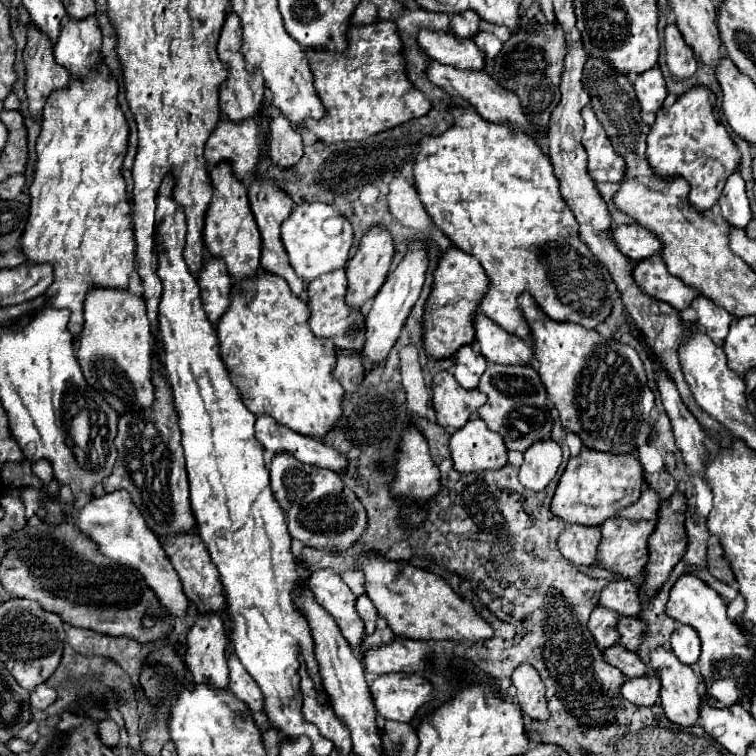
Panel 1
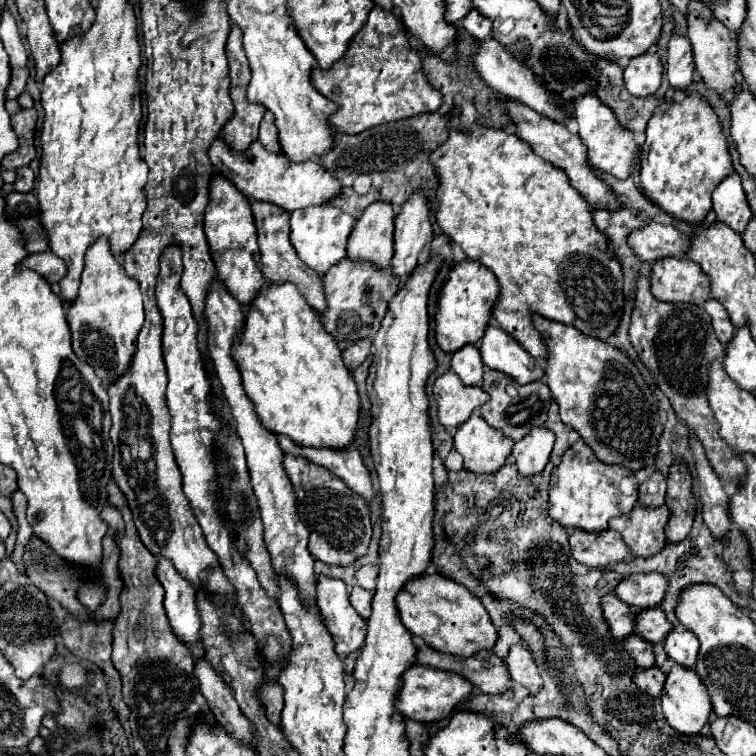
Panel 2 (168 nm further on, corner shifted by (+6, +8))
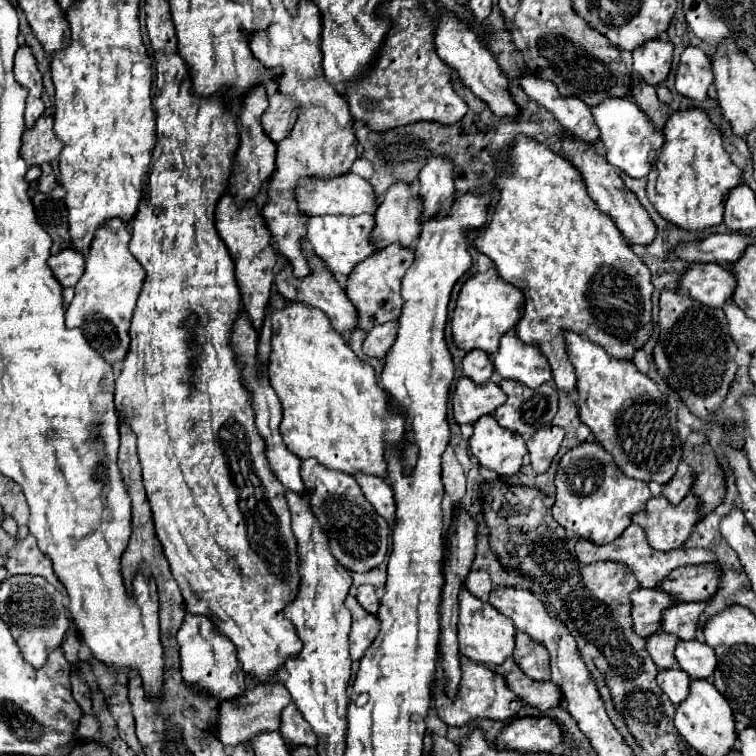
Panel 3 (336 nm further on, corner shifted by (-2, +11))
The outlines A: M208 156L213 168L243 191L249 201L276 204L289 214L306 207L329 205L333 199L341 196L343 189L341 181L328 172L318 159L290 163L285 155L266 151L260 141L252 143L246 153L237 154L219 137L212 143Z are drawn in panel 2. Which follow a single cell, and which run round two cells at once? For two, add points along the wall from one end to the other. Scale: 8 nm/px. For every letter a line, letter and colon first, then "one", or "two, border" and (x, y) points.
A: one

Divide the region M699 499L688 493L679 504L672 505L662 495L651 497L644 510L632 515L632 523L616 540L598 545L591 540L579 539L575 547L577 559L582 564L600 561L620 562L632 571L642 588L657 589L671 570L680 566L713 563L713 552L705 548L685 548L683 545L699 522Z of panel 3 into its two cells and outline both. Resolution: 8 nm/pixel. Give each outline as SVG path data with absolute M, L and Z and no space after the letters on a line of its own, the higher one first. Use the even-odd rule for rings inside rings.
M688 493L679 504L672 505L662 495L651 497L644 510L632 515L632 523L643 529L654 550L670 551L683 547L699 522L699 499Z
M631 523L616 540L608 544L598 545L591 540L579 539L575 547L577 559L582 564L593 564L600 561L620 562L632 571L637 582L642 588L657 589L660 583L663 583L664 578L670 574L671 570L680 568L680 566L699 565L713 563L716 558L713 552L705 550L705 548L685 548L670 551L654 550L648 544L645 533L640 526Z

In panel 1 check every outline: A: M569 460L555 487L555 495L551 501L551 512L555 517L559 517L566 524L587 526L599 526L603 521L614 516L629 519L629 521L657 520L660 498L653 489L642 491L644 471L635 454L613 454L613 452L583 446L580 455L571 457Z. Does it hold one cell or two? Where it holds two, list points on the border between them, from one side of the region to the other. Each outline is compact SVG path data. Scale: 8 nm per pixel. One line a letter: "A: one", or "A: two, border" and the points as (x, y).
A: two, border (641, 490), (638, 497), (623, 507), (617, 515)

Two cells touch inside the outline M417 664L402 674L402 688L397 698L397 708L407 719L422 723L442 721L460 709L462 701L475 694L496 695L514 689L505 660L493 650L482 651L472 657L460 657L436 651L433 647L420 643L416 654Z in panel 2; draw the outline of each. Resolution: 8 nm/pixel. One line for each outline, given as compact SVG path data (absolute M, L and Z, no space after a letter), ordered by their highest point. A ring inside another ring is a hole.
M420 643L416 654L417 665L453 671L474 684L481 693L496 695L514 689L505 660L493 650L482 651L472 657L460 657L436 651L433 647Z
M415 665L402 674L402 688L397 698L397 708L407 719L422 723L442 721L460 709L462 701L479 694L479 689L466 677L453 671L445 671L423 665Z

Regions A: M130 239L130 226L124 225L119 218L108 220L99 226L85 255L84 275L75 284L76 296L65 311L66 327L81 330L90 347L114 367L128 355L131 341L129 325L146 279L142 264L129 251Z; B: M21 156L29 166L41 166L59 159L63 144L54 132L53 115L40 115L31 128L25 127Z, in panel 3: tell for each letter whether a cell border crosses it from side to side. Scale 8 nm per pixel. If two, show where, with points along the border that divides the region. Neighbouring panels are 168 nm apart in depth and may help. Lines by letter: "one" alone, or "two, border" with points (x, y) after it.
A: one
B: one

